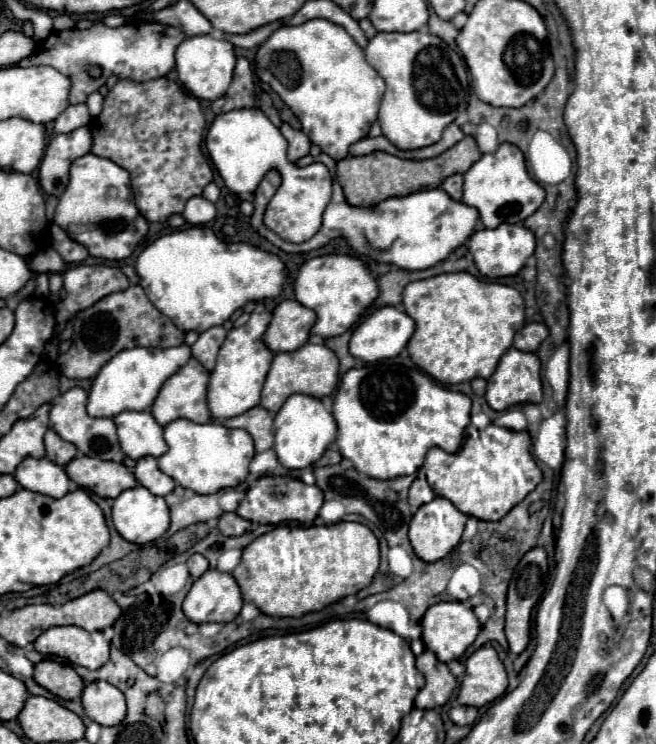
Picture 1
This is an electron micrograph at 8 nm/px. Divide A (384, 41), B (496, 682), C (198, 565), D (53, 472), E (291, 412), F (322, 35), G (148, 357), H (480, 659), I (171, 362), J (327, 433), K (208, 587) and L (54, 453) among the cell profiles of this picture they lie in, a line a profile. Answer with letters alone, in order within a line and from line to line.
A
B H
C
D
E J
F
G I
K
L

